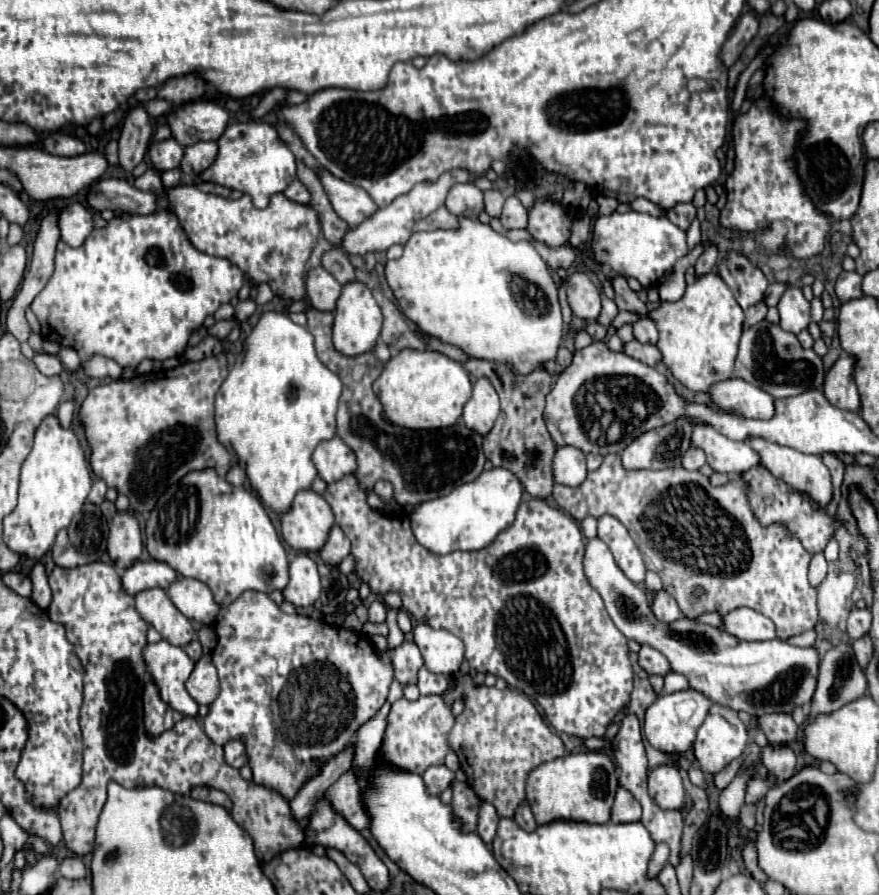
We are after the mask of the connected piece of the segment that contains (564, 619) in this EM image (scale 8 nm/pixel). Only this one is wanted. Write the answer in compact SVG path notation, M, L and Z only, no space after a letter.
M347 474L339 482L329 484L323 498L333 508L335 520L345 536L351 540L355 576L367 582L371 592L379 596L397 592L403 600L403 610L409 612L413 620L445 628L459 636L465 644L465 658L471 668L505 678L511 688L527 694L545 710L545 718L557 732L579 738L601 738L613 716L629 702L633 670L627 638L611 622L599 592L593 590L585 578L585 542L579 522L569 514L545 500L531 498L519 506L513 526L503 530L487 548L479 552L455 550L439 556L431 554L415 540L407 512L389 516L373 510L367 504L367 490L361 488L355 474Z

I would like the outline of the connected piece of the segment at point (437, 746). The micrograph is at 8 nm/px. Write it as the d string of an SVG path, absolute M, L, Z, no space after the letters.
M419 696L415 702L401 698L391 704L387 714L387 734L381 746L381 760L389 766L395 766L397 770L423 774L429 766L443 764L449 752L447 736L453 724L455 716L451 704L447 704L443 696Z

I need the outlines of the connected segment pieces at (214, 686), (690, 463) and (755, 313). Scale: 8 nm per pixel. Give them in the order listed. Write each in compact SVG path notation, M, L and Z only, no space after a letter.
M203 654L201 660L195 664L195 670L191 672L189 680L185 682L187 692L197 704L211 704L219 694L219 678L215 664L211 662L209 654Z
M691 448L691 450L683 456L681 466L683 466L683 468L687 468L687 470L699 470L705 462L707 462L707 460L705 460L703 450L699 450L699 448Z
M757 302L755 306L751 306L745 312L745 326L753 326L753 324L765 320L765 316L767 316L767 304L765 302Z

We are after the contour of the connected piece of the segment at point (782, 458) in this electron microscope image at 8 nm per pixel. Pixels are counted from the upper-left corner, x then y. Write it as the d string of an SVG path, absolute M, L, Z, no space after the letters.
M751 438L749 446L761 456L761 464L775 474L779 480L787 482L789 486L795 486L795 490L803 490L803 494L807 494L813 502L819 502L819 506L827 506L833 498L833 484L831 484L831 476L827 466L823 464L821 456L809 456L803 454L799 450L787 448L787 446L779 446L775 442L763 440L763 438Z

